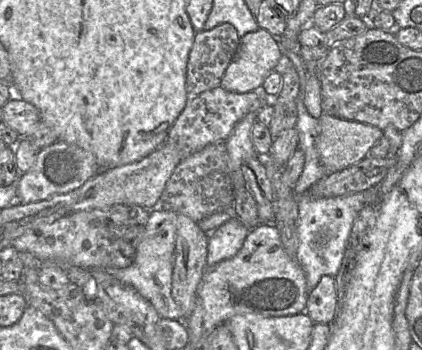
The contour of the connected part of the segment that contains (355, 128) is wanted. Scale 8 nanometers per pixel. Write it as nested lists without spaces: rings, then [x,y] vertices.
[[[324,113],[318,119],[318,126],[320,127],[320,133],[317,137],[317,149],[321,164],[327,175],[341,171],[363,160],[369,149],[383,136],[383,131],[375,126]]]

